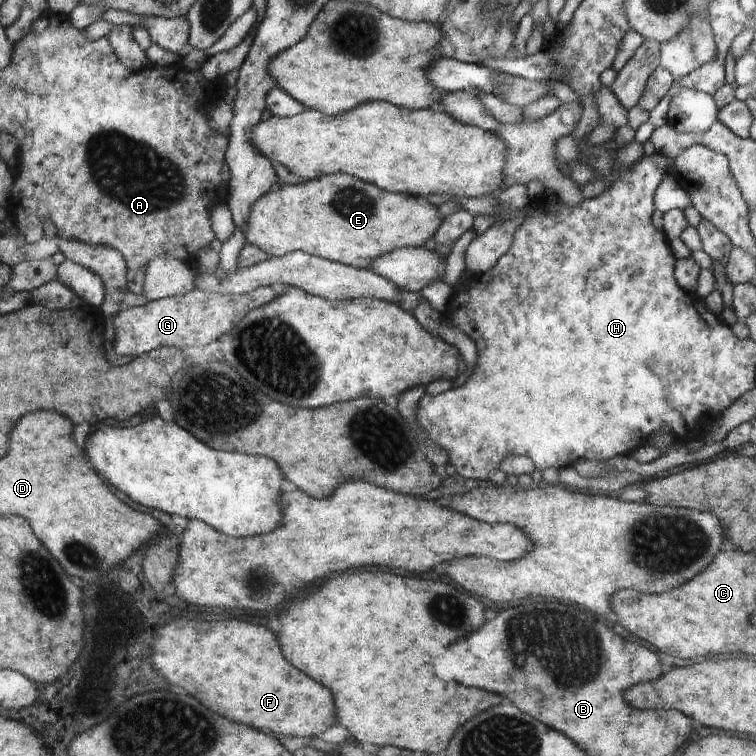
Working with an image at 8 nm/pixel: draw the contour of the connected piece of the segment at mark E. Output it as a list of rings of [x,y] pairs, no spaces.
[[[336,173],[302,180],[296,186],[278,184],[252,206],[244,235],[247,243],[260,247],[272,257],[283,257],[294,251],[302,251],[345,265],[370,269],[377,258],[391,253],[394,249],[424,247],[431,242],[442,221],[438,206],[427,198],[390,194],[376,188],[374,184],[362,182],[348,174]]]

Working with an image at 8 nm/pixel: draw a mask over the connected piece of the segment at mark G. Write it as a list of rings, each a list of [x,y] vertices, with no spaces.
[[[270,285],[244,294],[213,293],[196,288],[183,295],[148,301],[144,306],[124,305],[113,320],[115,326],[113,345],[118,354],[128,354],[135,358],[160,347],[202,348],[234,329],[236,323],[251,310],[275,301],[285,288],[284,285]]]

